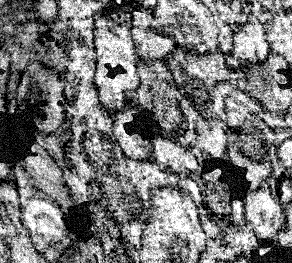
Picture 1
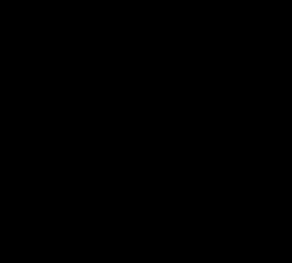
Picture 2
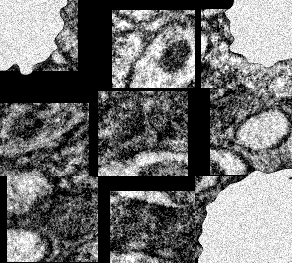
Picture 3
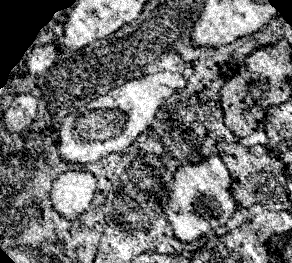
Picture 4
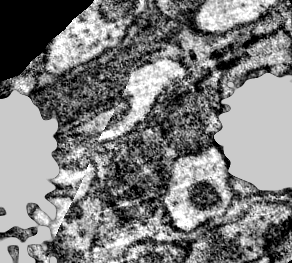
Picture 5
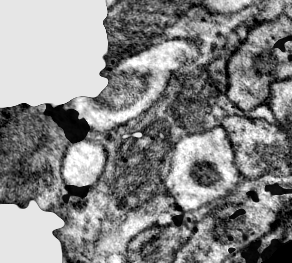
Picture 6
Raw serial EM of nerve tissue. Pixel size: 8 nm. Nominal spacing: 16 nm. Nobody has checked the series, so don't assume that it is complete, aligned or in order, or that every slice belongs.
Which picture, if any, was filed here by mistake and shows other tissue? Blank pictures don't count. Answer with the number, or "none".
1

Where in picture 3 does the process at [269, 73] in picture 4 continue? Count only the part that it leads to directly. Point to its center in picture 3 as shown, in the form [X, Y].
[11, 131]

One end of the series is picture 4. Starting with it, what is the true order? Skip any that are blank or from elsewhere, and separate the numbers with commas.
4, 5, 6, 3

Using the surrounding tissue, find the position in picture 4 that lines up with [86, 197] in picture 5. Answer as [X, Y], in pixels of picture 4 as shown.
[88, 209]

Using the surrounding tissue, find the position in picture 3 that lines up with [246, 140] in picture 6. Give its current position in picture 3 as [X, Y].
[117, 67]

